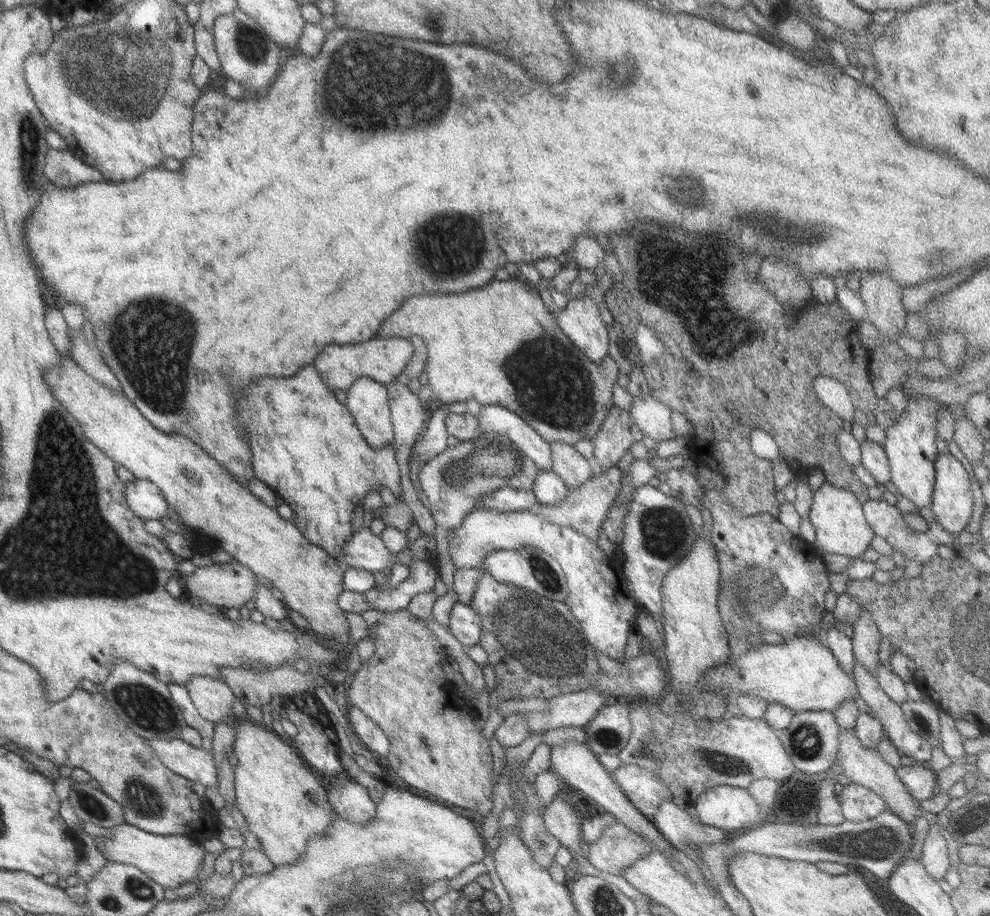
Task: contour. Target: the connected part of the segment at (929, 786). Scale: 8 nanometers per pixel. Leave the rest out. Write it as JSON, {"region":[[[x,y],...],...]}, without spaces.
{"region":[[[921,764],[900,766],[894,772],[899,782],[905,786],[905,790],[909,792],[909,796],[916,802],[926,800],[935,793],[935,775]]]}

